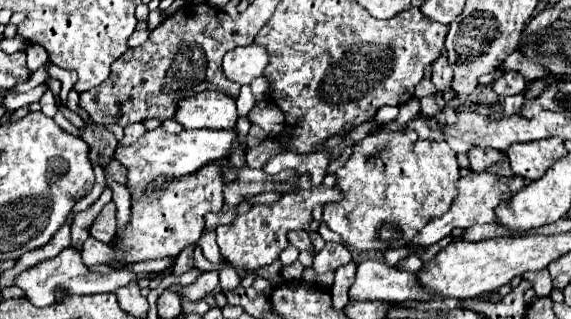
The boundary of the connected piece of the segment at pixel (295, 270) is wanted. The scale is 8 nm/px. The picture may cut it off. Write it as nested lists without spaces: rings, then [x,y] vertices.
[[[294,262],[292,266],[286,266],[286,268],[282,268],[282,278],[284,278],[286,282],[292,282],[292,280],[300,280],[302,272],[304,272],[304,266],[302,266],[300,262]]]

